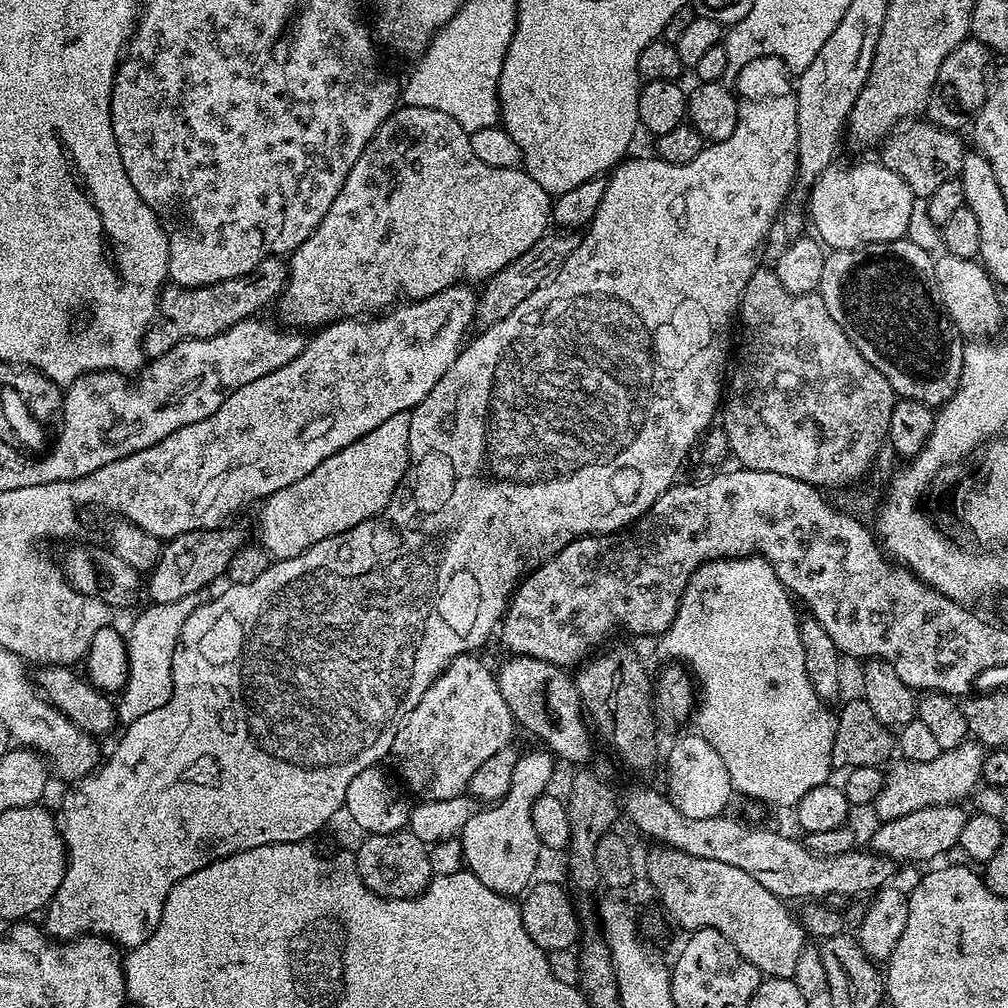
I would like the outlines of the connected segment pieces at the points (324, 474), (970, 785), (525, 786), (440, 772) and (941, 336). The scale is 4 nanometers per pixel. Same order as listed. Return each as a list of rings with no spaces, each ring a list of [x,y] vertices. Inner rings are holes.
[[[409,412],[386,418],[358,442],[326,458],[305,478],[278,490],[261,505],[260,544],[275,559],[288,560],[320,541],[338,536],[380,513],[392,500],[409,464]]]
[[[965,742],[954,750],[941,752],[934,762],[914,762],[904,760],[892,769],[887,769],[884,789],[876,795],[874,809],[881,821],[902,818],[922,810],[926,806],[943,804],[960,804],[971,797],[981,783],[984,775],[984,758],[986,752],[979,743]]]
[[[548,750],[522,752],[512,768],[512,785],[504,799],[477,810],[458,837],[463,863],[483,884],[490,886],[490,890],[503,896],[519,897],[527,893],[533,883],[532,875],[540,864],[542,845],[538,830],[534,830],[532,807],[538,797],[549,791],[548,783],[556,772],[555,763]]]
[[[465,654],[450,661],[442,675],[426,690],[426,694],[422,694],[422,702],[418,702],[418,706],[414,706],[414,710],[410,710],[410,714],[406,714],[403,722],[396,727],[390,753],[391,759],[396,759],[396,768],[400,771],[401,778],[408,783],[408,788],[414,795],[420,796],[416,798],[421,801],[445,800],[446,798],[465,795],[468,792],[470,778],[474,778],[474,770],[478,770],[478,766],[482,766],[482,762],[486,762],[486,758],[494,758],[494,754],[498,754],[498,750],[507,748],[513,743],[512,728],[514,729],[514,721],[510,714],[510,706],[506,706],[506,698],[502,698],[502,690],[498,686],[493,669],[488,669],[478,657],[479,655],[476,654]]]
[[[912,238],[892,240],[888,244],[868,244],[864,248],[829,251],[824,258],[822,282],[818,294],[830,310],[830,318],[842,326],[846,338],[858,346],[858,354],[870,362],[890,382],[897,397],[922,402],[936,410],[958,390],[962,378],[965,341],[956,330],[938,294],[934,278],[934,256]]]

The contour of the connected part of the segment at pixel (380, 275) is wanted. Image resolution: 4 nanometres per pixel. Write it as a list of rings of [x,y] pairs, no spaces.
[[[418,106],[397,107],[392,117],[376,132],[376,137],[364,147],[358,162],[354,162],[354,170],[350,170],[338,198],[334,198],[334,206],[330,206],[326,218],[322,218],[322,222],[314,230],[314,234],[310,234],[310,238],[306,238],[306,242],[302,242],[302,246],[298,246],[296,251],[291,253],[290,259],[287,261],[288,283],[285,284],[284,291],[278,297],[281,316],[279,319],[285,325],[296,330],[309,330],[308,328],[316,330],[321,326],[334,324],[337,320],[383,313],[385,310],[399,305],[402,298],[408,302],[425,300],[442,290],[455,288],[461,282],[472,282],[468,280],[486,282],[495,272],[510,266],[510,262],[514,262],[514,258],[526,254],[526,250],[530,250],[530,246],[534,246],[534,242],[538,242],[538,238],[546,235],[552,224],[552,202],[553,197],[549,196],[546,190],[542,190],[542,186],[538,186],[538,182],[534,182],[534,178],[530,178],[530,174],[524,171],[523,167],[495,168],[494,166],[486,166],[486,162],[482,162],[482,158],[475,156],[469,132],[462,126],[458,126],[458,122],[454,122],[454,118],[450,118],[450,114],[442,114],[442,110],[430,110]]]

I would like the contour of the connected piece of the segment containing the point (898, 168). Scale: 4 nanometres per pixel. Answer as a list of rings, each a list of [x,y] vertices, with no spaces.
[[[912,122],[901,127],[883,141],[882,162],[890,170],[894,170],[894,174],[898,174],[898,178],[902,178],[906,186],[910,186],[913,197],[927,198],[934,194],[934,190],[938,190],[938,186],[942,186],[942,182],[950,182],[959,177],[966,147],[964,148],[957,133],[940,128],[931,122],[916,123],[920,122]]]

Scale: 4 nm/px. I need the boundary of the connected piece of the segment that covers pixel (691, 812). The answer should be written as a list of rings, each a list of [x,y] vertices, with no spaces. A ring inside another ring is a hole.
[[[690,732],[668,752],[666,762],[666,795],[671,804],[688,818],[712,818],[723,815],[734,789],[722,756],[699,733]]]

